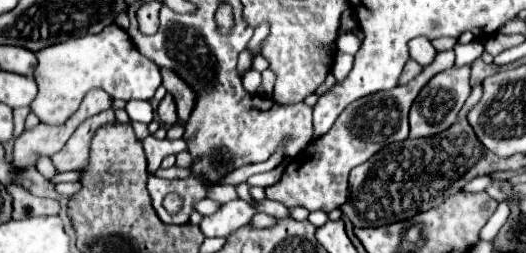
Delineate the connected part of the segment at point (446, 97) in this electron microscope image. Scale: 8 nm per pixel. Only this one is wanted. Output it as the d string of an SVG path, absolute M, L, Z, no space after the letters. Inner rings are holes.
M463 65L463 67L451 67L447 71L437 73L425 87L423 91L417 95L415 103L411 105L409 111L409 127L411 133L409 137L427 137L427 135L435 135L445 131L447 127L451 127L457 119L459 109L463 107L465 99L471 93L471 85L469 85L469 73L471 73L471 65Z

